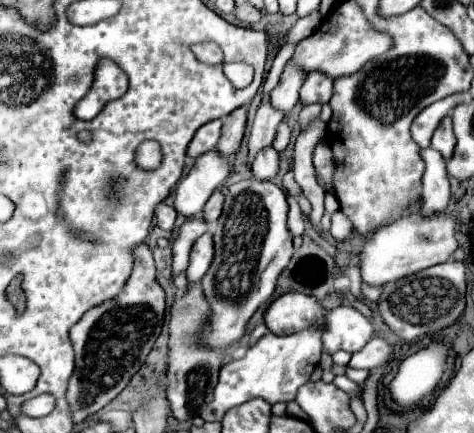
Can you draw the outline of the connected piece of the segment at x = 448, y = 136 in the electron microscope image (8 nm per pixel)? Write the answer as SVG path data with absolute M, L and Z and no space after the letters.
M445 116L443 122L437 126L433 138L431 138L431 148L435 148L437 152L443 154L443 158L451 158L453 148L455 148L455 136L453 136L453 128L451 128L451 118Z

